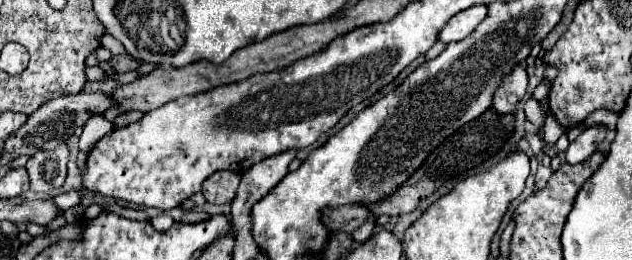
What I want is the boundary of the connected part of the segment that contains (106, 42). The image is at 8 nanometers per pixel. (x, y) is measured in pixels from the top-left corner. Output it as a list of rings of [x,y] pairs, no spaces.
[[[103,34],[101,36],[101,46],[103,48],[107,48],[111,54],[121,54],[125,48],[121,46],[121,42],[117,42],[113,36],[109,36],[109,34]]]

